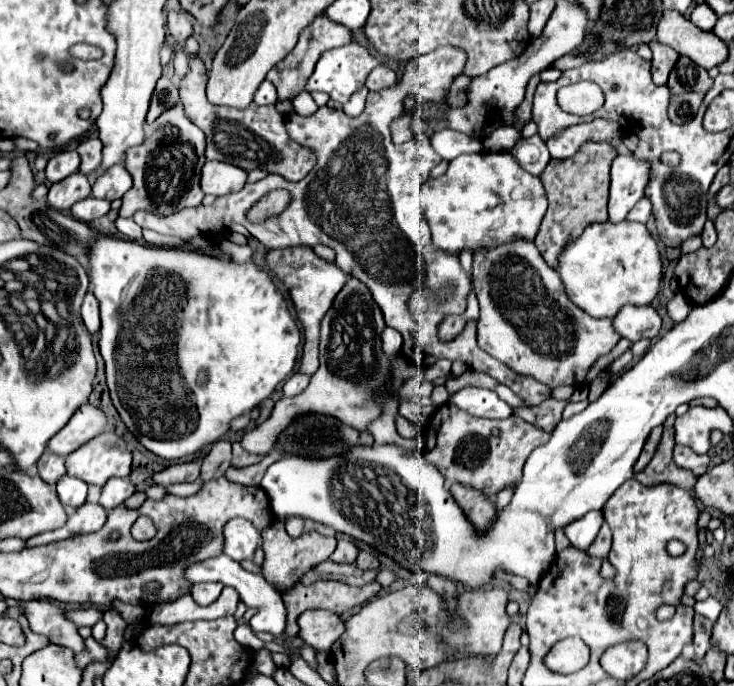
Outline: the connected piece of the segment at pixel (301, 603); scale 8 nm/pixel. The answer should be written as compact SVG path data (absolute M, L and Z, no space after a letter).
M321 580L321 582L315 582L311 586L297 584L289 592L285 592L285 596L283 596L283 602L287 608L287 630L285 630L285 634L287 636L299 634L297 618L305 610L329 608L337 614L343 614L343 612L347 612L355 606L361 606L361 604L369 602L371 598L375 598L379 594L379 590L381 590L381 586L377 582L365 584L361 588L347 586L341 582L331 582L331 580Z

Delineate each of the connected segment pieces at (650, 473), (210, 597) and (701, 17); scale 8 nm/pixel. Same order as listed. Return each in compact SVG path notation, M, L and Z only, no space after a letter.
M671 414L665 422L663 422L663 436L661 442L655 450L653 460L645 466L643 472L635 474L635 478L641 484L661 484L661 482L671 482L680 488L685 488L689 493L692 493L692 488L697 481L697 478L689 472L689 470L681 470L673 464L673 422L676 415Z
M205 582L205 584L193 584L193 590L191 590L191 596L193 600L199 604L199 606L209 606L211 602L217 600L217 596L221 594L223 586L219 582Z
M699 4L693 12L691 12L691 16L689 16L689 20L695 24L695 26L699 26L701 30L713 30L713 26L715 26L715 22L717 22L717 14L707 6L707 4Z

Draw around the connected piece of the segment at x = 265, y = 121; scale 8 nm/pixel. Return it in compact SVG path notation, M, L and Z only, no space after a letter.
M189 56L189 72L179 80L179 98L185 106L187 118L205 132L207 160L221 160L243 170L263 168L271 174L279 174L289 182L299 182L309 174L309 170L317 164L317 156L307 146L301 146L289 140L285 130L285 118L275 110L275 106L257 106L249 104L245 110L229 108L229 106L213 106L205 96L207 72L205 64L199 56Z

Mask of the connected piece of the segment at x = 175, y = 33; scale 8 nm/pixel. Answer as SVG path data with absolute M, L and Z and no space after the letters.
M169 12L167 16L167 30L175 38L177 44L185 44L185 40L193 34L193 22L185 12Z

